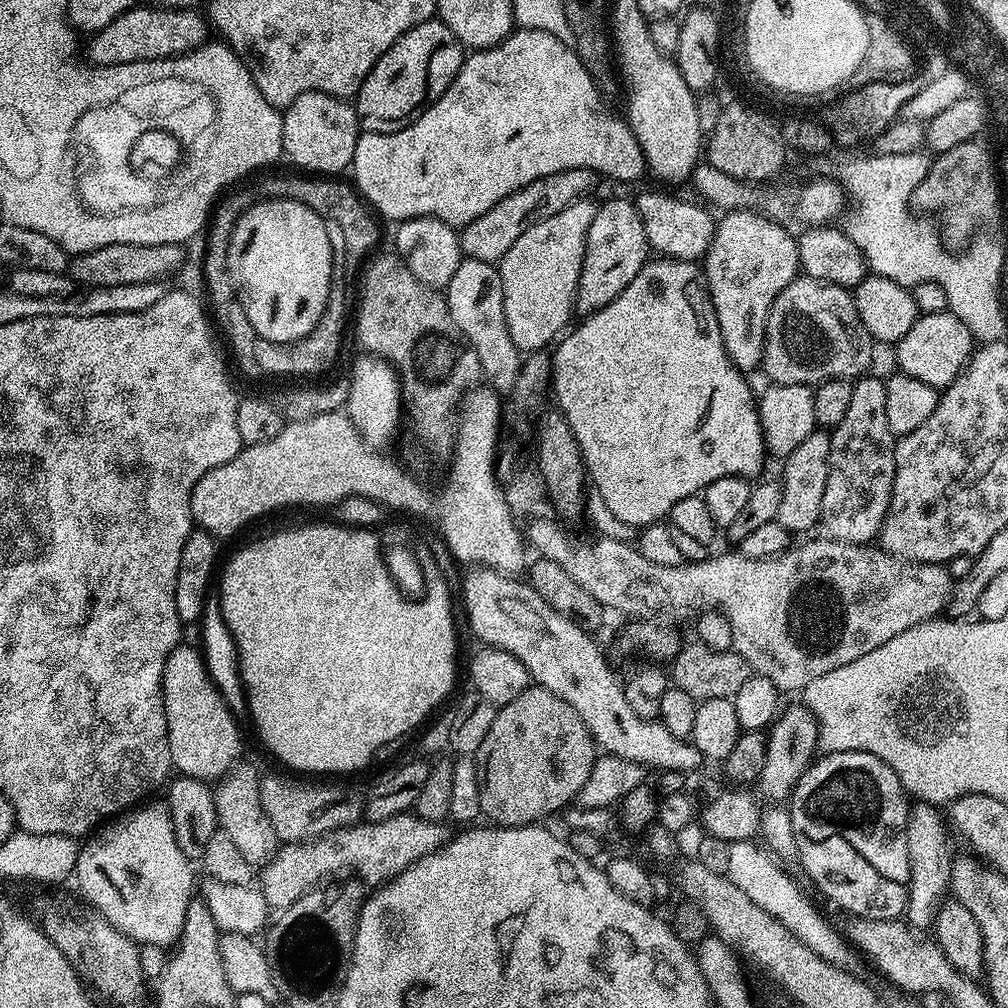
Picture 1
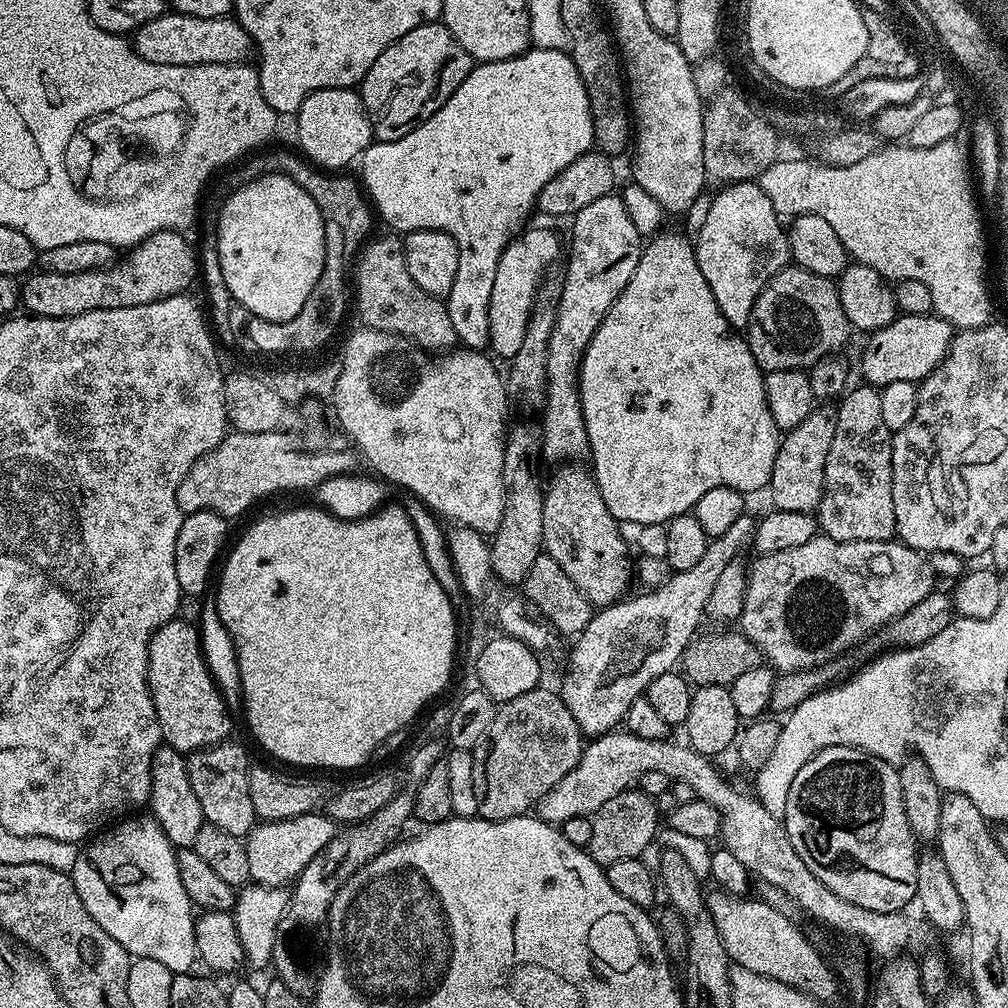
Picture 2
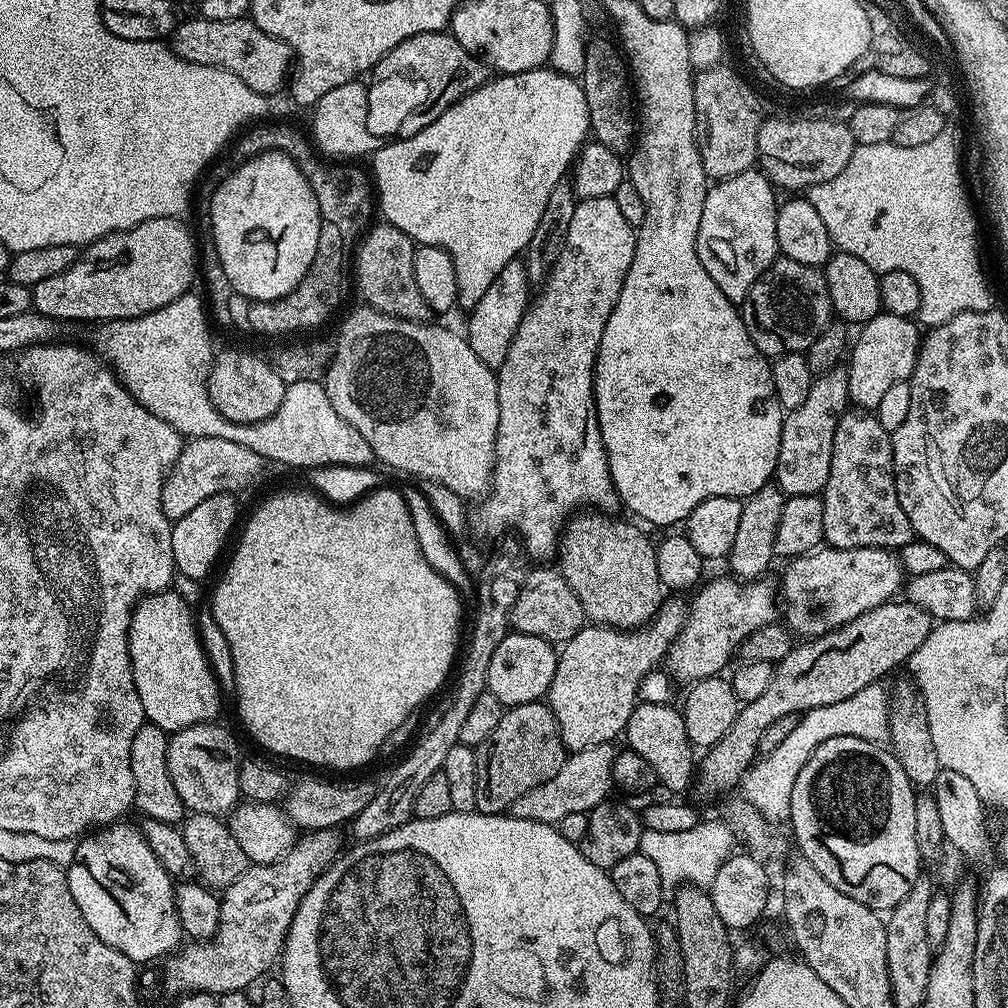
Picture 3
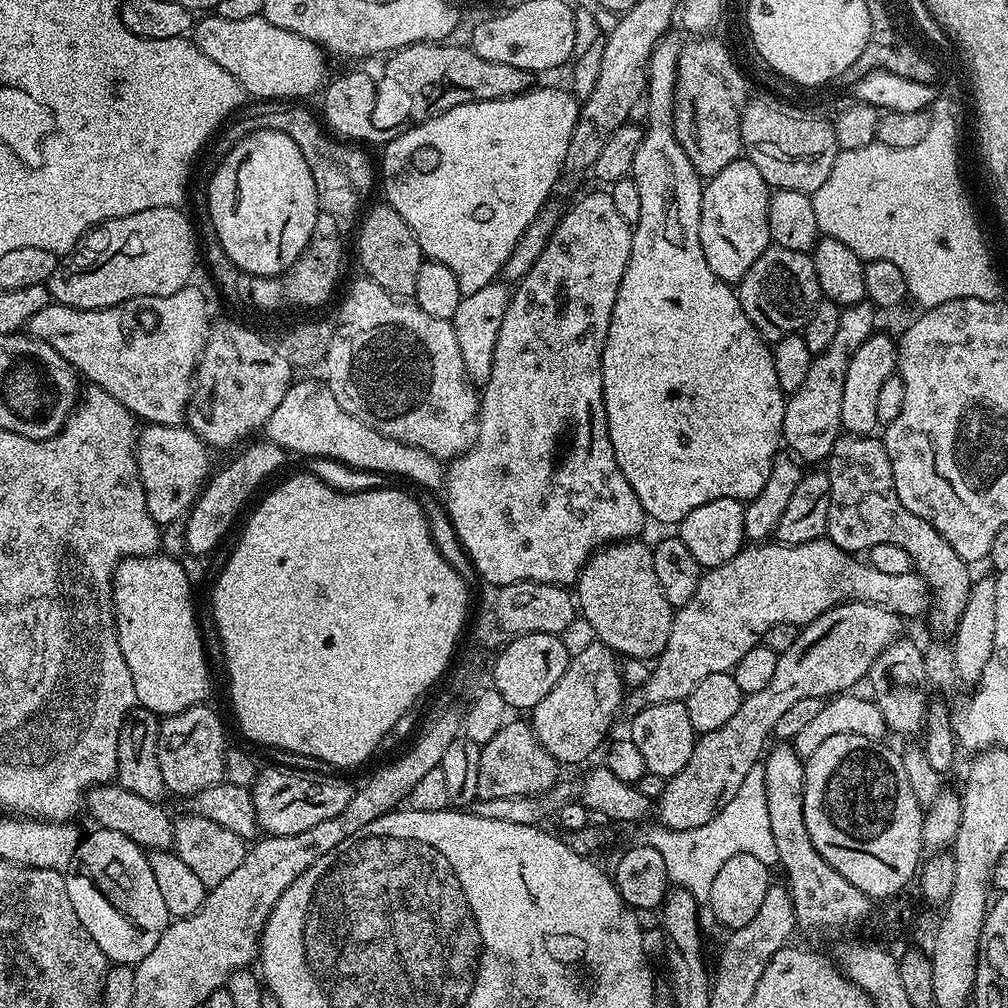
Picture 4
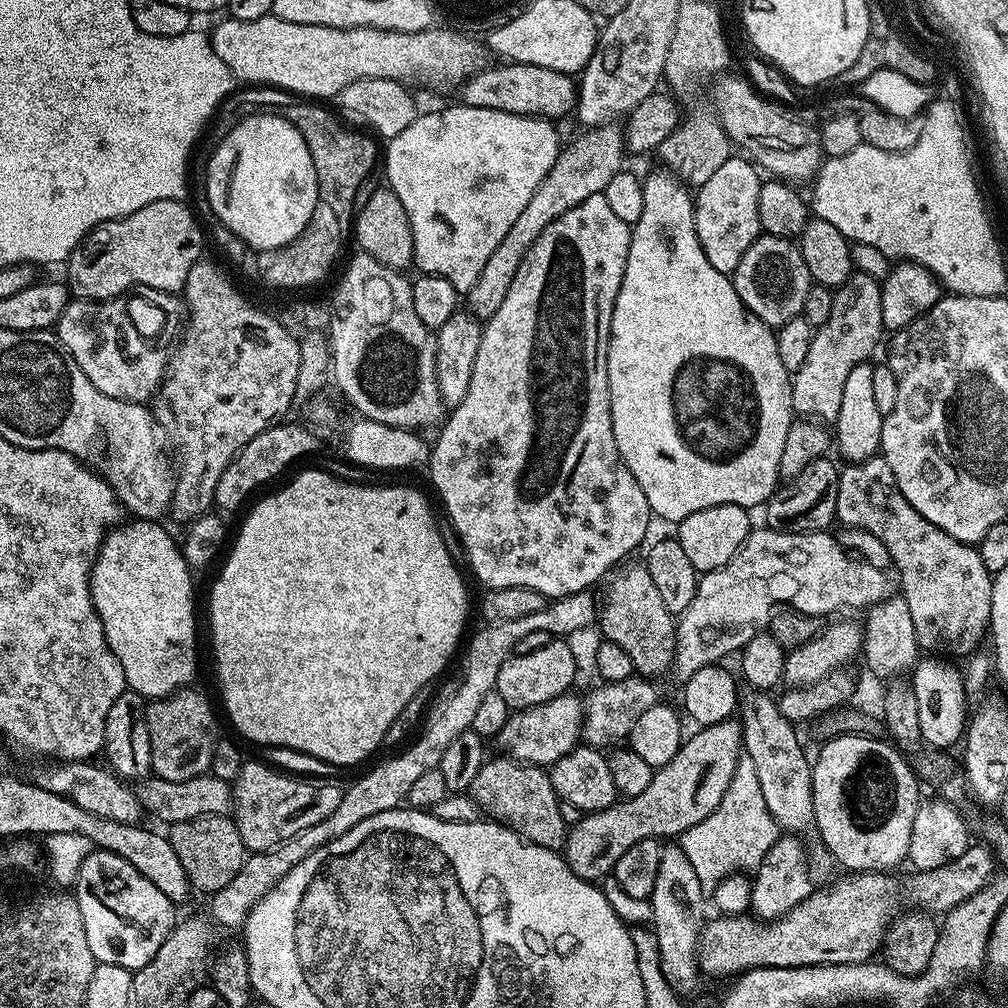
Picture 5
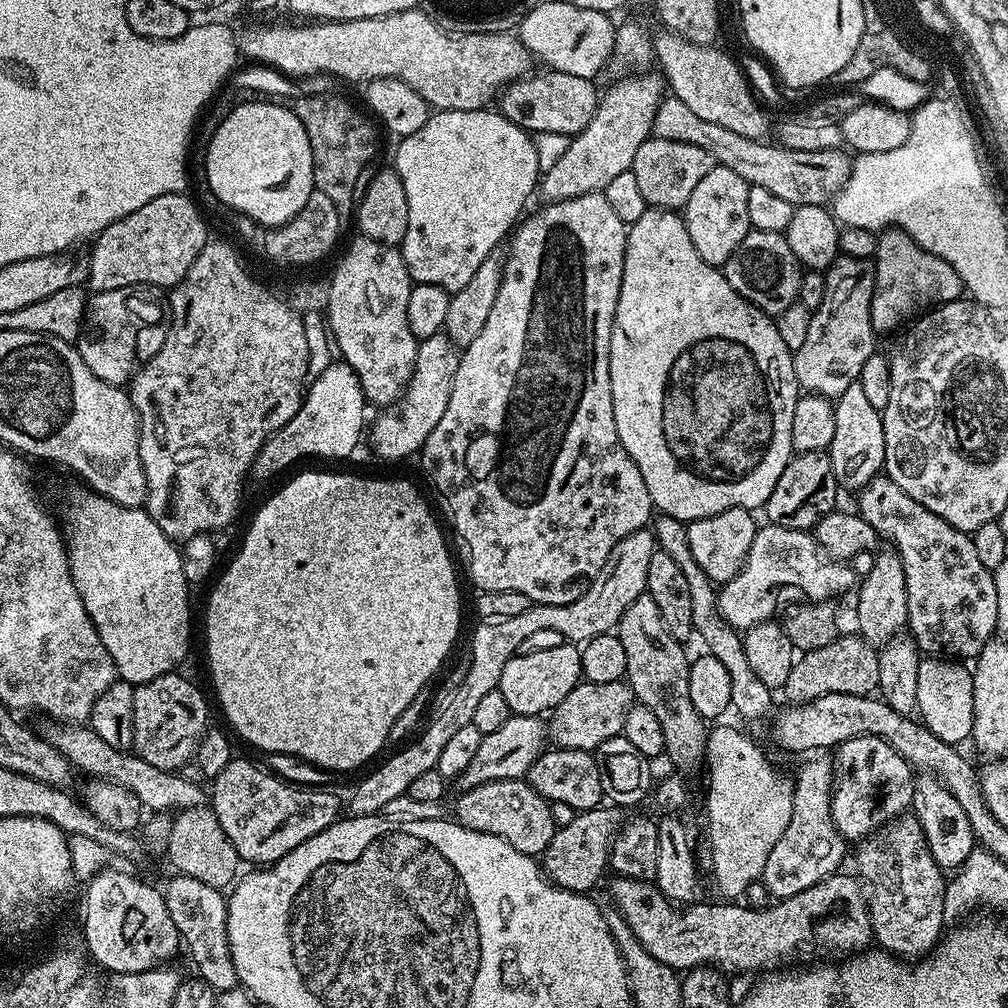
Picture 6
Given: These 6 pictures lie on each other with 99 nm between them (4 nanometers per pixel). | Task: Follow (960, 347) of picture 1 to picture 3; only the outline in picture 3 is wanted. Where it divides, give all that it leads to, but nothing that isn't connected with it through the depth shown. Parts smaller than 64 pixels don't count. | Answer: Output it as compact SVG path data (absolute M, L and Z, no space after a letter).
M883 310L874 318L870 318L855 333L850 344L850 355L846 360L848 381L850 382L849 401L857 409L874 410L886 390L903 380L911 381L912 371L920 353L922 328L915 319L898 314L890 314Z

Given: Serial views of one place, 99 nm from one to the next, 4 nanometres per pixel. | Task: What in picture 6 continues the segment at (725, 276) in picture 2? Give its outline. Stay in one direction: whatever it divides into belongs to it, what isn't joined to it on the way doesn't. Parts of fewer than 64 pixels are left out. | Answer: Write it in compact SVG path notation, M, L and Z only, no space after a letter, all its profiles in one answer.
M716 164L698 182L698 187L690 194L682 209L684 225L690 230L690 242L694 242L694 250L708 264L723 266L738 250L742 238L753 231L749 213L750 185L734 170L726 170L726 166Z

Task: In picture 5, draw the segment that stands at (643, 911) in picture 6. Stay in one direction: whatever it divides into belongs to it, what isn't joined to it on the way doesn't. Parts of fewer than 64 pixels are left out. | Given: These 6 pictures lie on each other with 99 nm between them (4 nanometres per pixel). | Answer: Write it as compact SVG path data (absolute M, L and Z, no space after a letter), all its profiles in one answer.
M973 843L954 862L938 866L938 870L925 872L913 871L912 876L895 880L895 875L888 872L857 872L844 874L844 877L833 879L821 890L814 890L794 910L782 914L777 920L761 920L752 914L717 915L717 920L709 919L700 933L698 959L700 970L705 977L728 976L735 978L741 972L766 966L822 966L823 964L866 964L872 956L881 951L884 936L897 915L896 904L905 900L908 906L915 906L929 914L947 914L954 906L961 904L978 890L982 890L997 875L998 861L991 848L983 843Z

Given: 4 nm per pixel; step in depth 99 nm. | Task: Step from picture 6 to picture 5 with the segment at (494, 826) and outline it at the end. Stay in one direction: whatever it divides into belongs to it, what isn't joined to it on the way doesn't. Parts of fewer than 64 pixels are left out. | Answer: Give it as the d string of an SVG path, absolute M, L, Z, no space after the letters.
M500 754L497 757L497 760L485 759L478 774L474 774L474 782L470 782L467 791L472 801L487 819L511 828L523 840L543 848L563 849L568 839L569 825L562 818L561 799L556 795L551 775L543 767L522 764L507 755Z

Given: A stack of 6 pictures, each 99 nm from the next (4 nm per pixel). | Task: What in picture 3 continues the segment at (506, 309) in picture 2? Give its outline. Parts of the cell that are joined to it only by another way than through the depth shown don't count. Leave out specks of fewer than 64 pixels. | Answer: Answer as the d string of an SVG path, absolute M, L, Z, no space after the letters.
M517 258L512 260L502 270L498 270L498 278L490 282L490 290L478 298L478 306L467 313L468 332L466 339L470 350L486 362L493 370L498 370L502 362L506 362L506 350L510 350L510 342L514 338L514 330L518 330L518 322L522 322L525 310L530 303L530 285L525 268L525 261Z

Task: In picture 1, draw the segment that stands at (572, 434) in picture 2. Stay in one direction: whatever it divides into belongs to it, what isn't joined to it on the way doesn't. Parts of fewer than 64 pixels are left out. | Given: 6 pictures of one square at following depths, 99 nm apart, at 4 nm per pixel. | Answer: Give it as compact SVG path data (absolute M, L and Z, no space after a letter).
M631 199L601 203L586 234L586 254L578 278L575 311L580 314L597 312L614 302L614 298L618 298L618 294L622 294L622 290L634 282L638 270L642 270L649 259L646 230L642 226L642 218L638 218L635 203Z

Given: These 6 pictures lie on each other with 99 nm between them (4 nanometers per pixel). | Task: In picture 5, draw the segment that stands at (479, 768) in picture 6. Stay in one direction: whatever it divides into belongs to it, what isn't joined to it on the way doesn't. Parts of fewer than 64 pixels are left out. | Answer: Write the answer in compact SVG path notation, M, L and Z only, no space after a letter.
M565 694L550 698L550 702L513 711L508 717L506 726L494 738L494 744L500 747L501 753L522 764L551 766L558 762L570 750L581 743L584 727L584 700L581 697Z

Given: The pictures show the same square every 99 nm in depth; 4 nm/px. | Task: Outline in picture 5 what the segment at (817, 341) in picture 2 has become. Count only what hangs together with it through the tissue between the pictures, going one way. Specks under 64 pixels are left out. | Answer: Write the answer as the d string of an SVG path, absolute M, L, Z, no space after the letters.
M761 234L750 250L742 254L742 262L738 262L730 279L745 306L773 330L803 313L806 294L810 294L810 286L814 283L810 270L806 270L806 262L802 262L799 247L786 238L767 234Z

